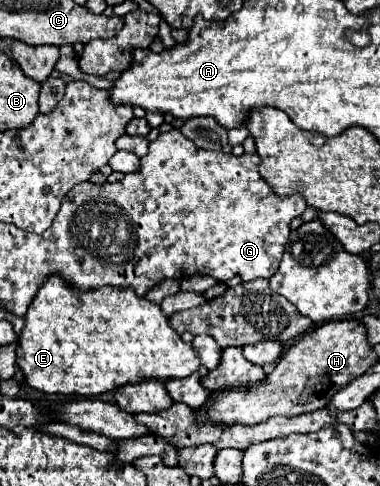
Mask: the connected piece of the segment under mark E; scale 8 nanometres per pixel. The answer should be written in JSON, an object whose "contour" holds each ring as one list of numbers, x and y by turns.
{"contour":[[51,276,25,314,17,364,31,388,67,396,99,396,145,378,187,378,201,366,201,360,195,348,169,328,167,320,159,304,139,298,133,290,105,286,81,292,69,288,59,276]]}

